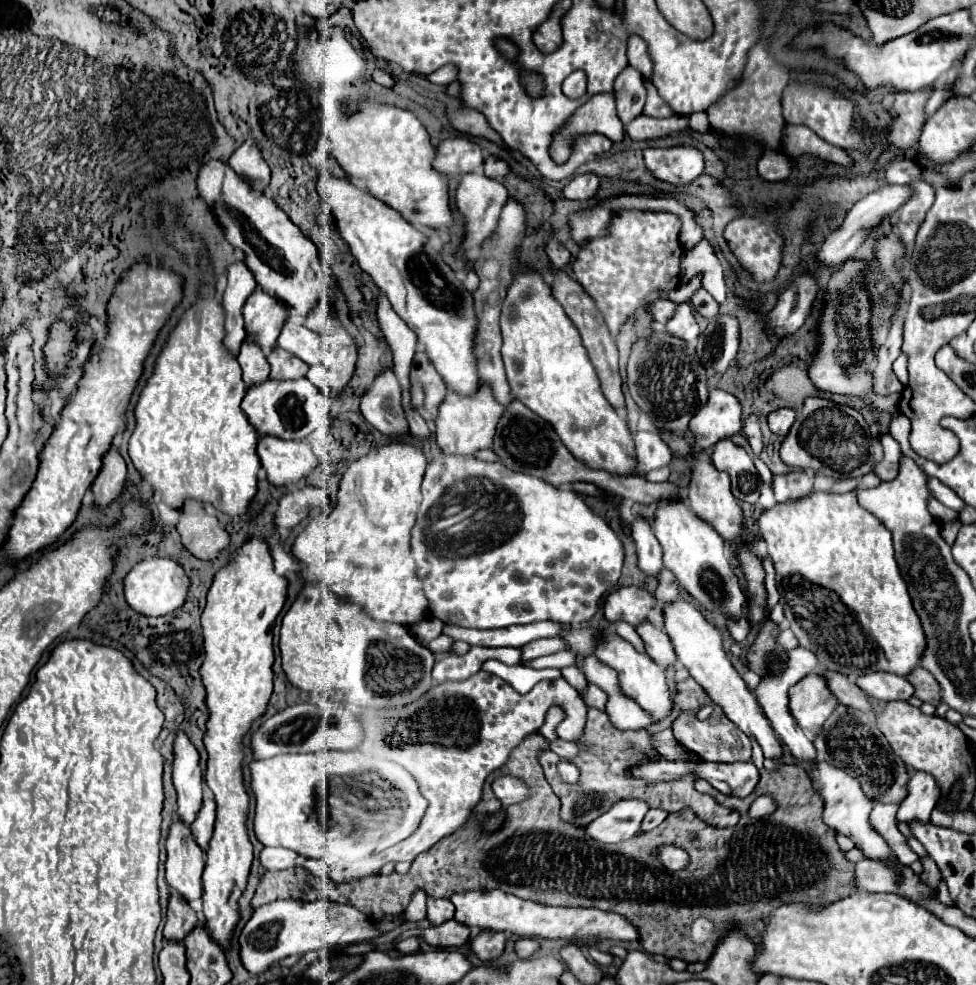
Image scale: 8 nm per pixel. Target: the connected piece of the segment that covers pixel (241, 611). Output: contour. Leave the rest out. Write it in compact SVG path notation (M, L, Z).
M252 539L236 551L232 563L224 565L216 573L200 617L206 653L200 677L206 689L206 707L210 713L204 731L204 745L208 751L204 781L212 789L218 805L214 833L206 851L202 901L208 933L224 949L228 949L230 933L240 919L238 899L246 887L254 859L254 847L246 827L250 797L242 777L242 739L250 731L252 723L266 713L268 699L272 695L272 627L284 601L286 579L274 573L268 545L260 539Z

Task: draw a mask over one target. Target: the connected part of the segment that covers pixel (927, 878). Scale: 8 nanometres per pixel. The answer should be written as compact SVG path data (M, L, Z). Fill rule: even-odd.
M926 857L926 859L922 859L922 865L924 865L924 871L920 873L920 881L924 885L928 885L934 893L938 893L938 885L940 885L942 877L940 877L940 871L936 869L936 863L930 857Z

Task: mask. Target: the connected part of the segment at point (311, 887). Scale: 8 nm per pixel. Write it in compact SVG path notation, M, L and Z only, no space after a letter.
M302 867L286 869L286 871L266 871L260 877L258 889L252 897L252 909L258 909L264 903L278 901L278 899L298 899L298 901L312 901L312 895L320 899L322 879L316 879Z

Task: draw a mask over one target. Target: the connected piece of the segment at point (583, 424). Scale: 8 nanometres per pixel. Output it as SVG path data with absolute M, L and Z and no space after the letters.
M522 271L516 277L516 281L508 287L508 293L502 305L500 325L502 325L502 337L504 337L502 359L506 367L506 377L512 389L512 397L520 399L528 409L532 409L536 415L548 421L558 433L558 437L562 439L564 447L586 467L602 469L614 477L638 475L636 449L634 449L628 423L624 417L618 415L618 411L604 397L600 389L600 381L588 359L588 353L580 341L576 327L562 311L562 305L554 301L550 293L550 285L542 279L542 275Z

